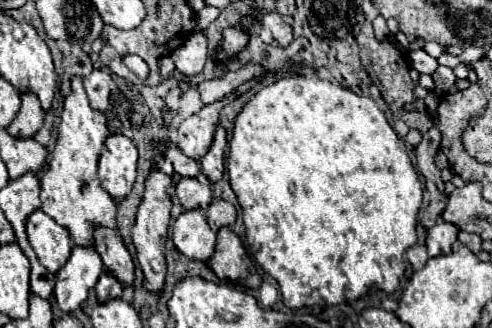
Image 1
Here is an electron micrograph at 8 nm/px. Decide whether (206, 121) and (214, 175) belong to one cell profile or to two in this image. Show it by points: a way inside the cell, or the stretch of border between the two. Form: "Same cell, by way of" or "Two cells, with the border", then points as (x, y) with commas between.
Two cells, with the border (199, 161), (210, 150), (210, 147), (212, 146), (214, 140), (214, 135), (217, 126), (219, 126)

